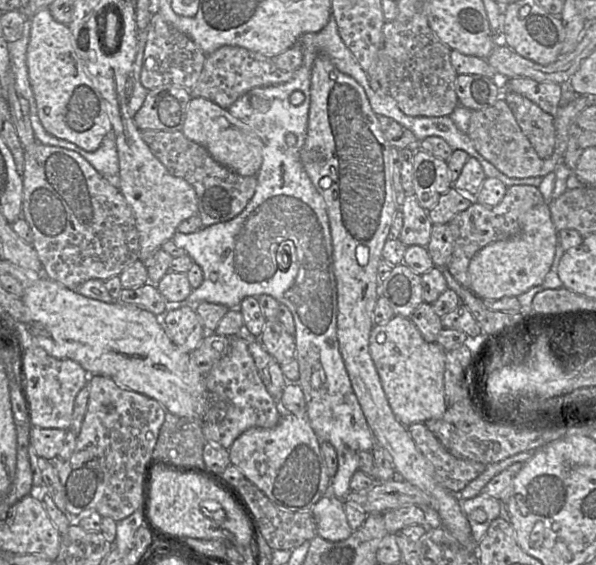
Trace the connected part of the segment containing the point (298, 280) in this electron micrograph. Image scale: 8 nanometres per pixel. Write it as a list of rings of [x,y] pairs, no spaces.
[[[333,17],[330,18],[320,32],[303,35],[300,38],[300,42],[296,45],[300,45],[302,48],[303,63],[289,81],[278,85],[253,88],[239,97],[228,108],[230,114],[247,124],[263,143],[262,164],[256,174],[256,190],[244,210],[235,218],[209,227],[202,227],[190,234],[176,232],[172,237],[175,245],[183,248],[193,262],[201,267],[203,282],[199,287],[192,290],[186,300],[173,303],[170,307],[195,307],[200,302],[209,302],[224,305],[229,310],[232,310],[239,309],[241,301],[246,297],[269,295],[290,310],[295,324],[293,336],[296,347],[295,359],[299,367],[297,384],[301,387],[304,394],[306,417],[319,441],[330,443],[337,454],[338,468],[336,474],[330,480],[327,494],[342,499],[351,492],[349,484],[353,474],[358,470],[359,452],[371,452],[378,444],[372,435],[353,391],[339,350],[337,339],[337,289],[333,270],[333,248],[328,215],[322,196],[312,184],[301,162],[301,149],[307,133],[310,73],[314,59],[319,53],[322,53],[328,57],[340,72],[356,80],[365,90],[371,108],[377,116],[386,116],[395,120],[409,129],[418,141],[429,136],[437,136],[445,140],[452,150],[465,151],[470,157],[479,161],[486,178],[496,178],[509,188],[515,185],[538,187],[542,182],[542,177],[523,179],[507,177],[476,151],[468,135],[460,131],[449,116],[412,117],[399,109],[392,96],[375,92],[369,84],[367,73],[342,41]]]

